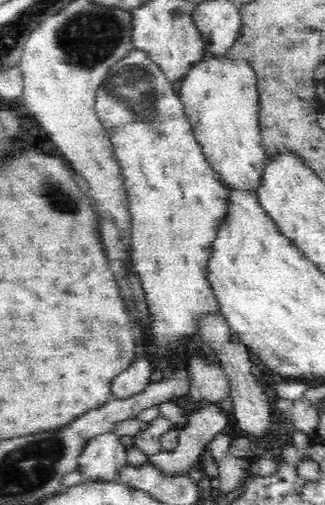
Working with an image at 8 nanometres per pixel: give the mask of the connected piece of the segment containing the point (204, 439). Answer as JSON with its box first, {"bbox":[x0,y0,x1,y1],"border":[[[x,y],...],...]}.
{"bbox":[149,403,231,476],"border":[[[205,403],[202,407],[190,414],[188,422],[180,430],[180,437],[175,450],[171,452],[161,451],[155,456],[149,456],[149,463],[153,463],[153,467],[160,468],[160,471],[167,476],[175,476],[175,474],[187,474],[191,469],[201,463],[201,456],[206,452],[208,444],[223,430],[231,424],[227,412],[221,408],[219,403]]]}

